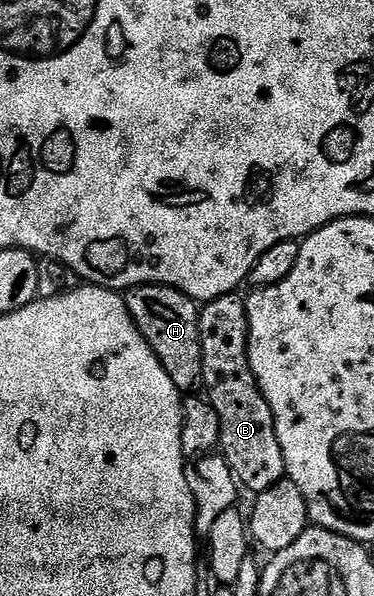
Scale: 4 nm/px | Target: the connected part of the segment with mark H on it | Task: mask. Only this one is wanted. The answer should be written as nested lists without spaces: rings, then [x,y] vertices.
[[[136,286],[124,295],[127,312],[139,328],[143,340],[151,344],[155,356],[167,368],[167,376],[179,387],[201,378],[201,341],[199,340],[199,306],[170,286]]]

